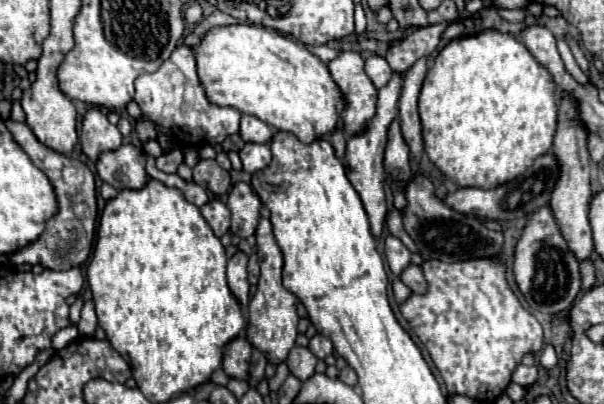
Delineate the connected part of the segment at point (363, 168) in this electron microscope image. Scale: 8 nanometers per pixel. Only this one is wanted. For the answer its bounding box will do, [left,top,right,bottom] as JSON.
[344,72,402,238]

